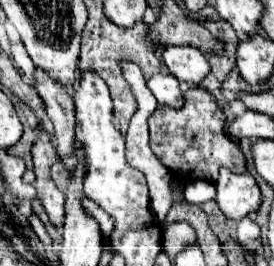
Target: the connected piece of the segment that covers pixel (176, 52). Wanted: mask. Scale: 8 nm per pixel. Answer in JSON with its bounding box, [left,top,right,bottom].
[162,47,210,85]

